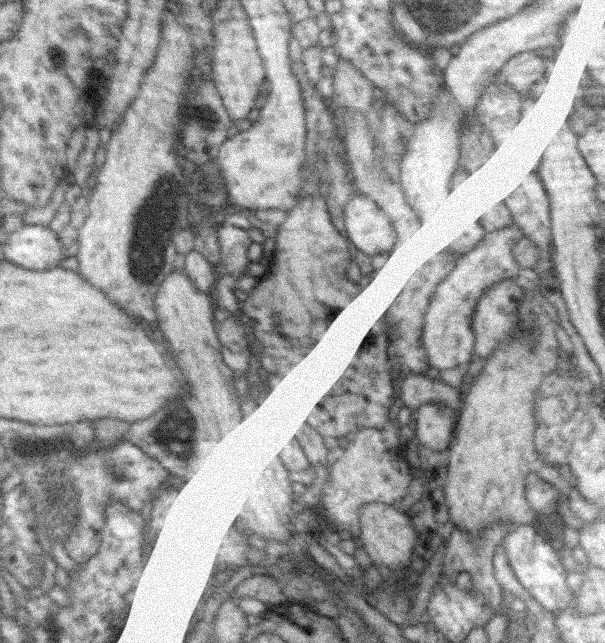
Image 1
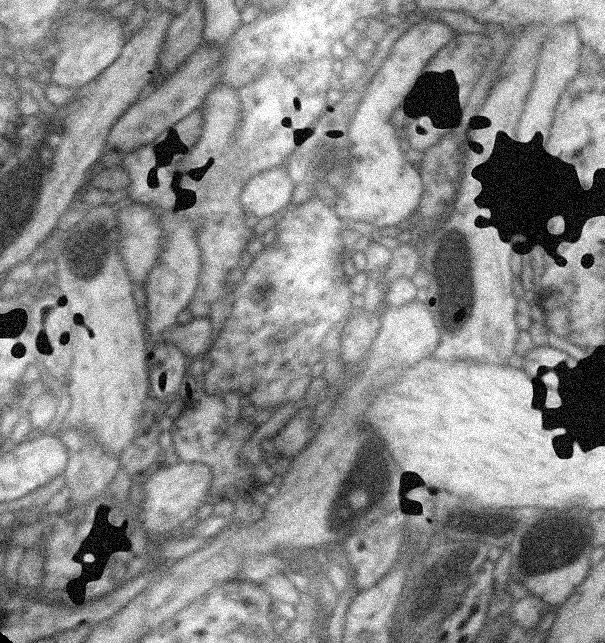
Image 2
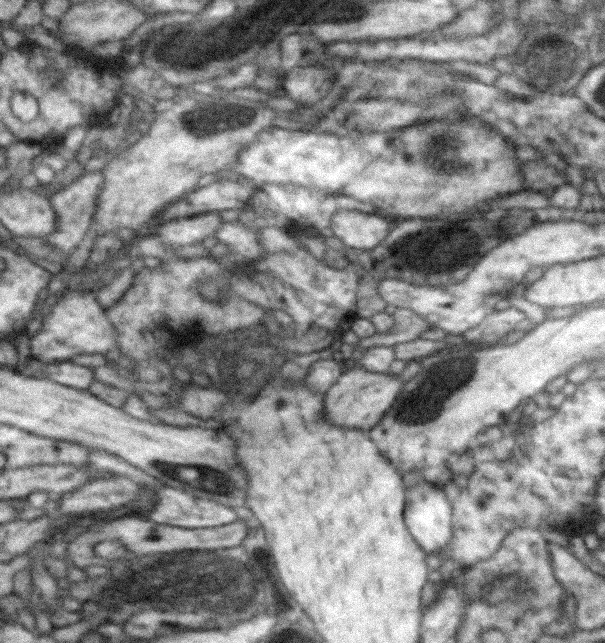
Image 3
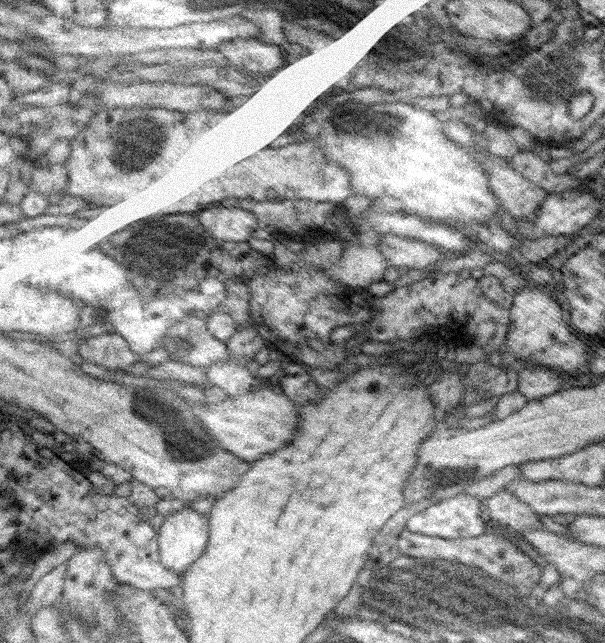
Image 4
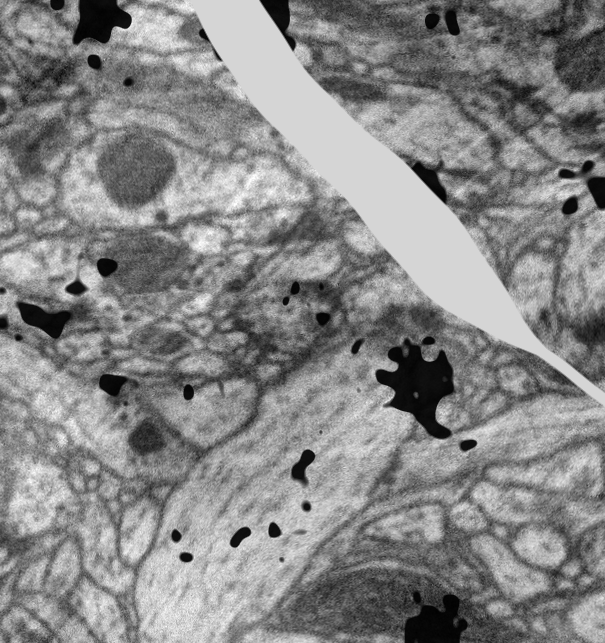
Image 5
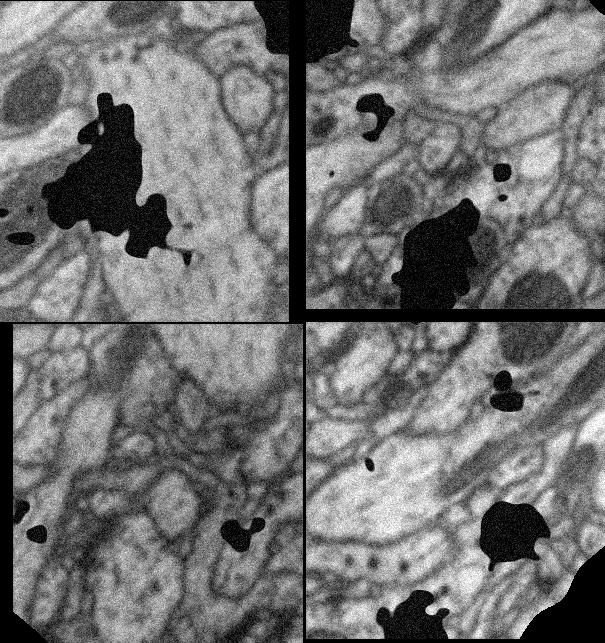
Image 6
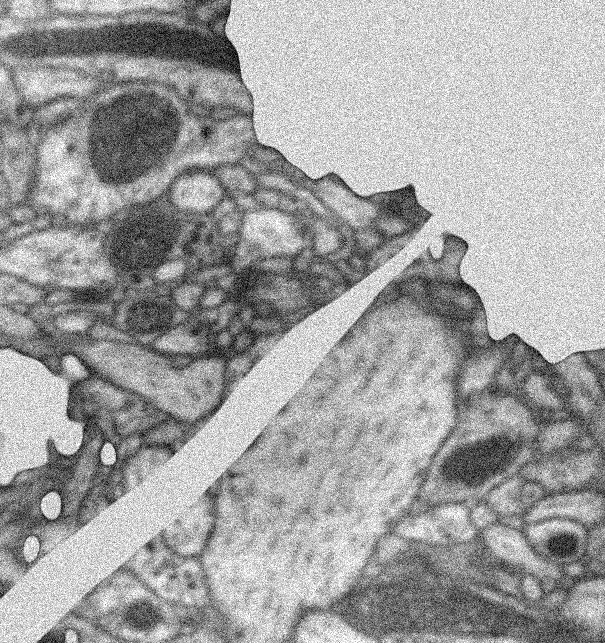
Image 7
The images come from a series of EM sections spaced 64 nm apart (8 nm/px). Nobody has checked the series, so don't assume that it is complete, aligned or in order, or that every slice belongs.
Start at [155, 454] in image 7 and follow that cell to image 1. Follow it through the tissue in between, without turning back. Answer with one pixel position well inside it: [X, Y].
[40, 252]

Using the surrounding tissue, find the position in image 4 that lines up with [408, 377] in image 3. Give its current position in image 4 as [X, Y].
[206, 407]

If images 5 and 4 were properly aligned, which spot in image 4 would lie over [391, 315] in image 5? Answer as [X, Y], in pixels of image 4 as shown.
[421, 325]

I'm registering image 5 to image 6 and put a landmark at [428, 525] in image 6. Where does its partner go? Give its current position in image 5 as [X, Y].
[392, 80]

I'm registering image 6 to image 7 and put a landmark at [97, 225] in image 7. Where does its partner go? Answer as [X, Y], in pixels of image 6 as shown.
[513, 238]

